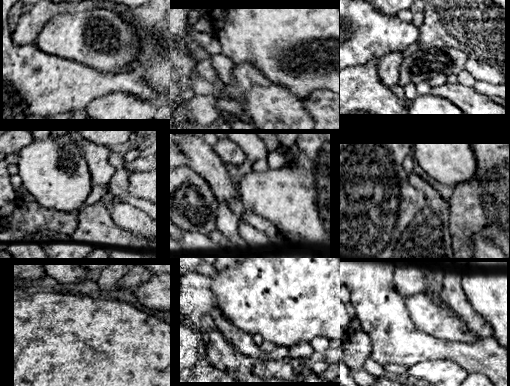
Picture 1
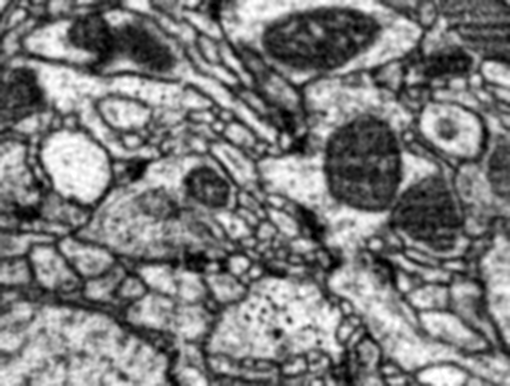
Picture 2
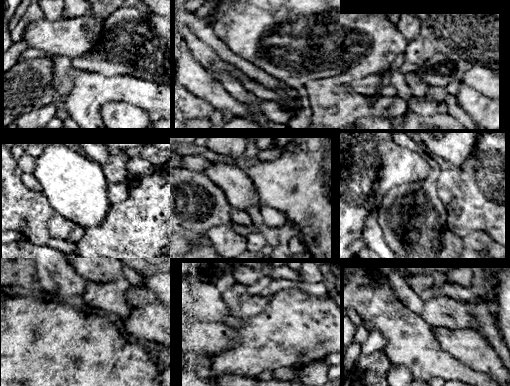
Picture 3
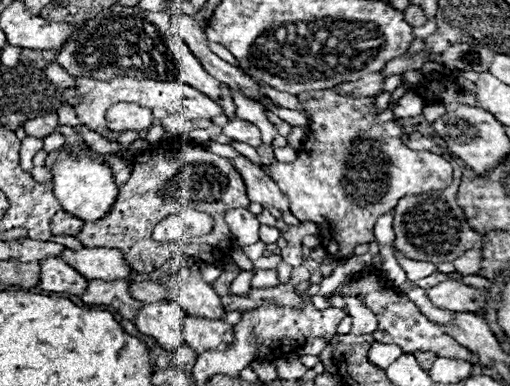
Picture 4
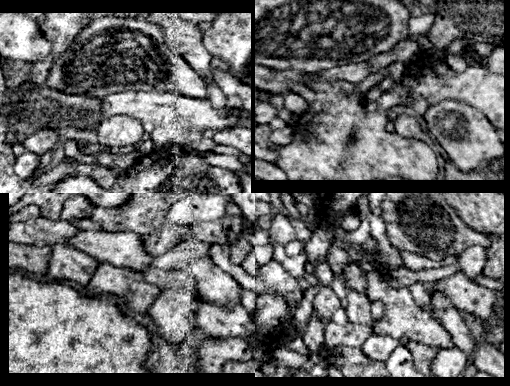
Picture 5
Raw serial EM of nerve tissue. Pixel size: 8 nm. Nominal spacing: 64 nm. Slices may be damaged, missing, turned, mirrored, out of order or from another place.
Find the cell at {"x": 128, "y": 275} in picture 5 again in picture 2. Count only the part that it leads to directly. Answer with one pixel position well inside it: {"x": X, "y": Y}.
{"x": 102, "y": 289}

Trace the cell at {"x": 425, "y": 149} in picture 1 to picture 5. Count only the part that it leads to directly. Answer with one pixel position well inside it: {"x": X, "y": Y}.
{"x": 463, "y": 132}

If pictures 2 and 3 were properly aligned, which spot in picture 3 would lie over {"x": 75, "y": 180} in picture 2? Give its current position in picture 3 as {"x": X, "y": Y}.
{"x": 67, "y": 191}

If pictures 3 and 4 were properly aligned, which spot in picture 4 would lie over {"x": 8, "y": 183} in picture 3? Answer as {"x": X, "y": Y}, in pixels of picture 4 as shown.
{"x": 17, "y": 176}

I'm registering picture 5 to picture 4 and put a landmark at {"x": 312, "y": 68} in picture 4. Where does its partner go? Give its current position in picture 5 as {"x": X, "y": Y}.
{"x": 317, "y": 47}

